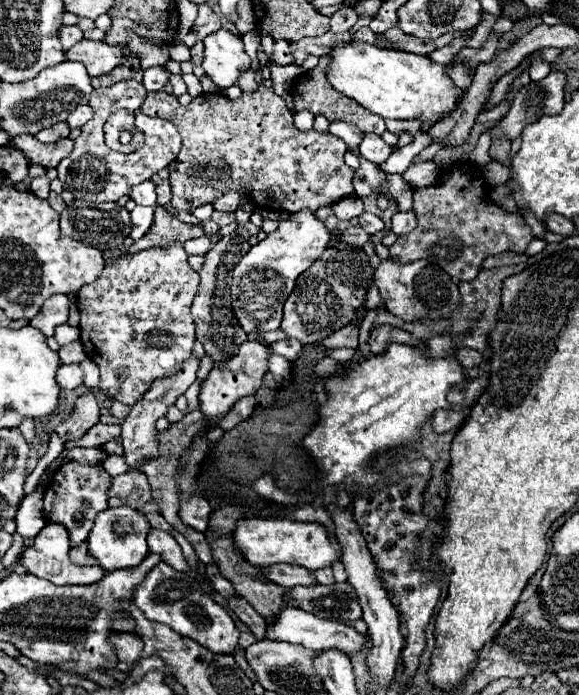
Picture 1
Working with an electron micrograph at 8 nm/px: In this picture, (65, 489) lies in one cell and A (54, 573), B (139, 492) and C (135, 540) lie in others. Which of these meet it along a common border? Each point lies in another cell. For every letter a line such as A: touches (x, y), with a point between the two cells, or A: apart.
A: touches (65, 529)
B: touches (106, 493)
C: touches (93, 522)

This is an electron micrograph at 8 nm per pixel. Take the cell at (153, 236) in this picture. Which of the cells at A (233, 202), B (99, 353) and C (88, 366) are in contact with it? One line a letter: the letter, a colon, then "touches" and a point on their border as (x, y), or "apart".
A: apart
B: touches (155, 247)
C: apart

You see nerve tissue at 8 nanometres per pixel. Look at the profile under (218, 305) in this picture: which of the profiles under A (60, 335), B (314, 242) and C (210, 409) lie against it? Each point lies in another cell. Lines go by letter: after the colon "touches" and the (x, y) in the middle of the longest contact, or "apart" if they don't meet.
A: apart
B: touches (229, 294)
C: touches (234, 355)

